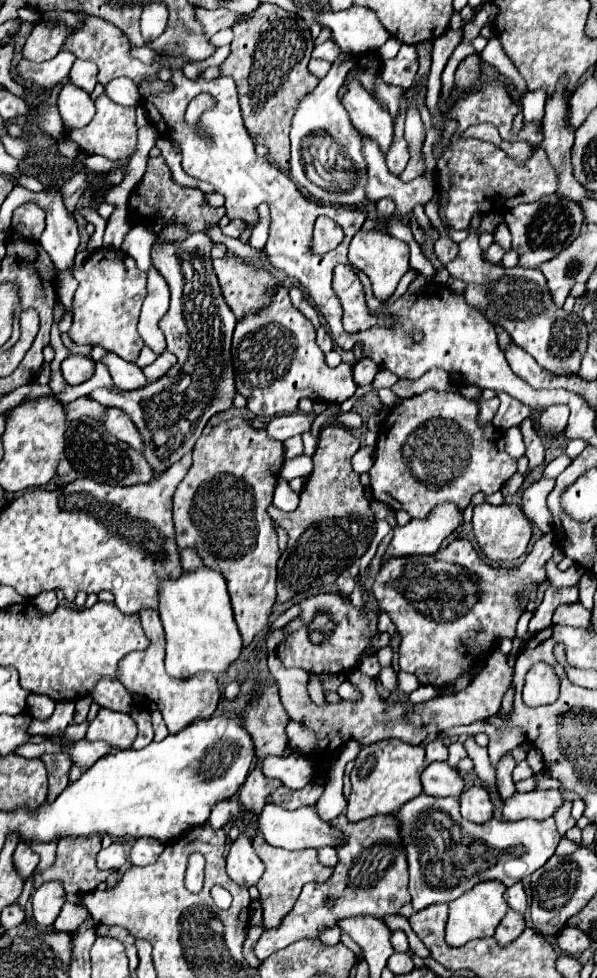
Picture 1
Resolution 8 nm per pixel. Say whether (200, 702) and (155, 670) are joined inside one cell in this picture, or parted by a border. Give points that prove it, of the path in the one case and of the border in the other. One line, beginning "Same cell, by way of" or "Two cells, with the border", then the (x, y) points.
Same cell, by way of (174, 689)

